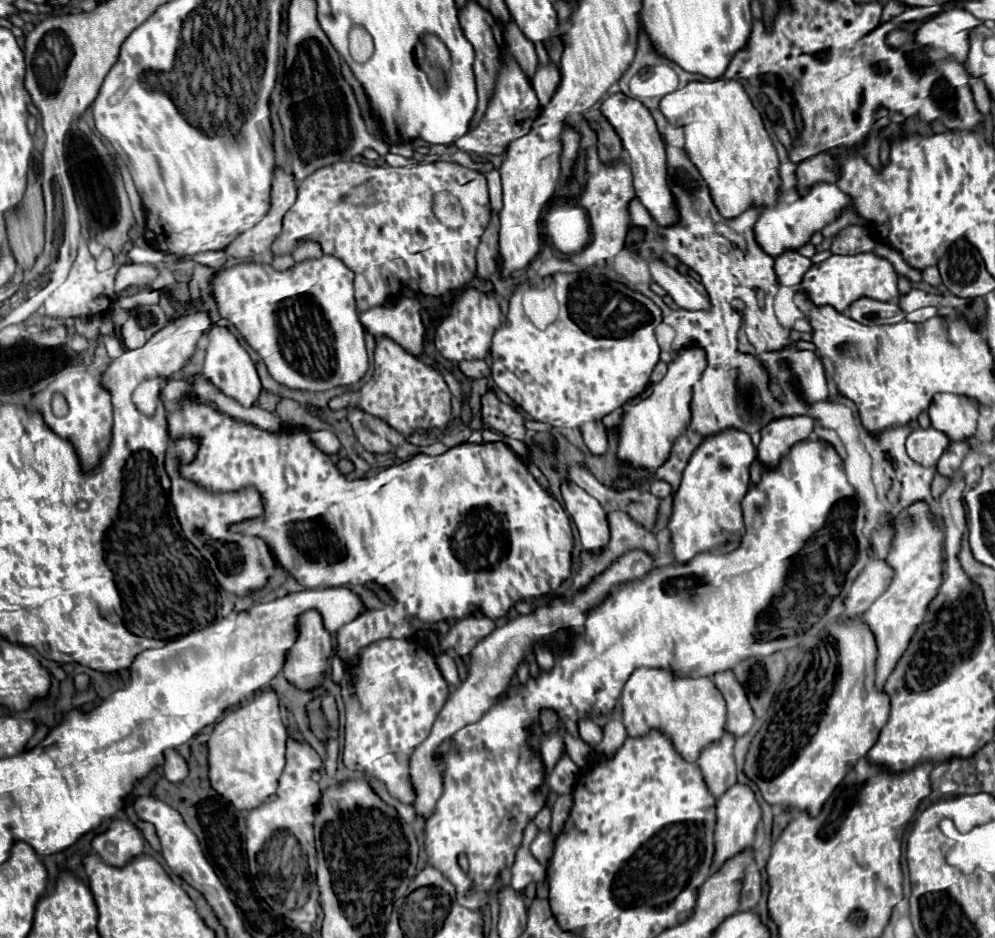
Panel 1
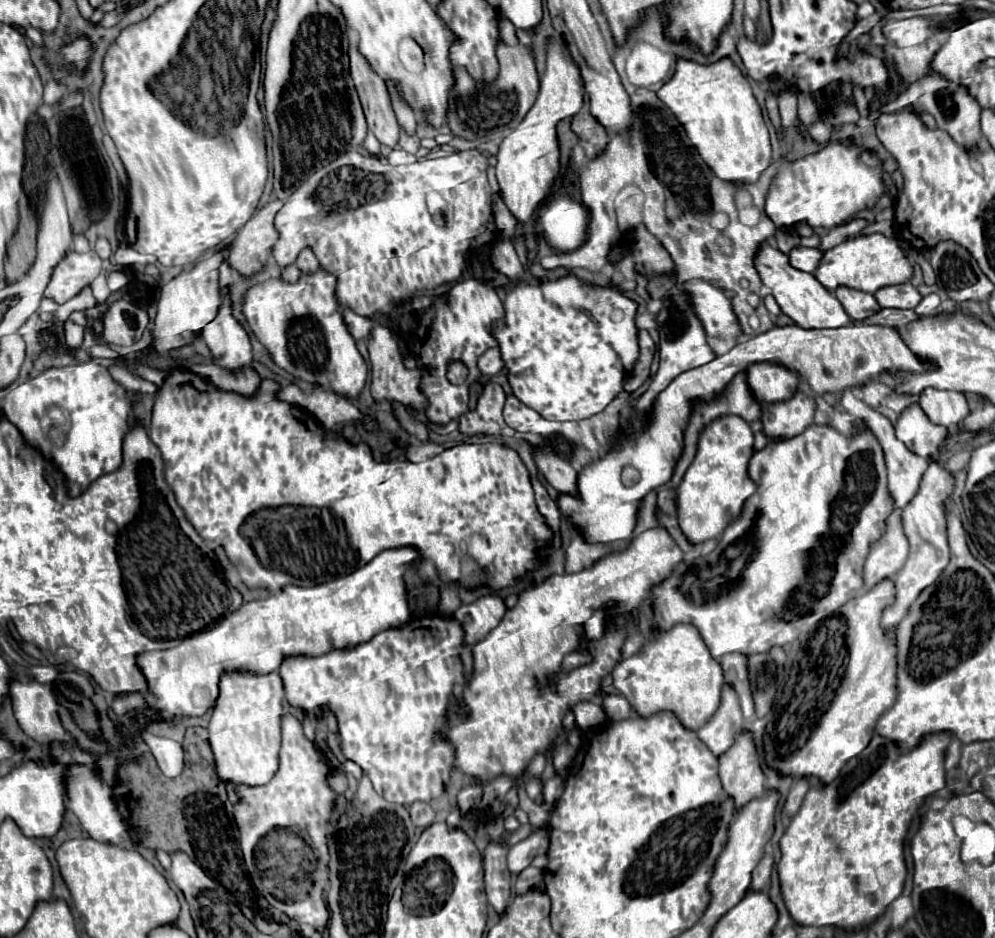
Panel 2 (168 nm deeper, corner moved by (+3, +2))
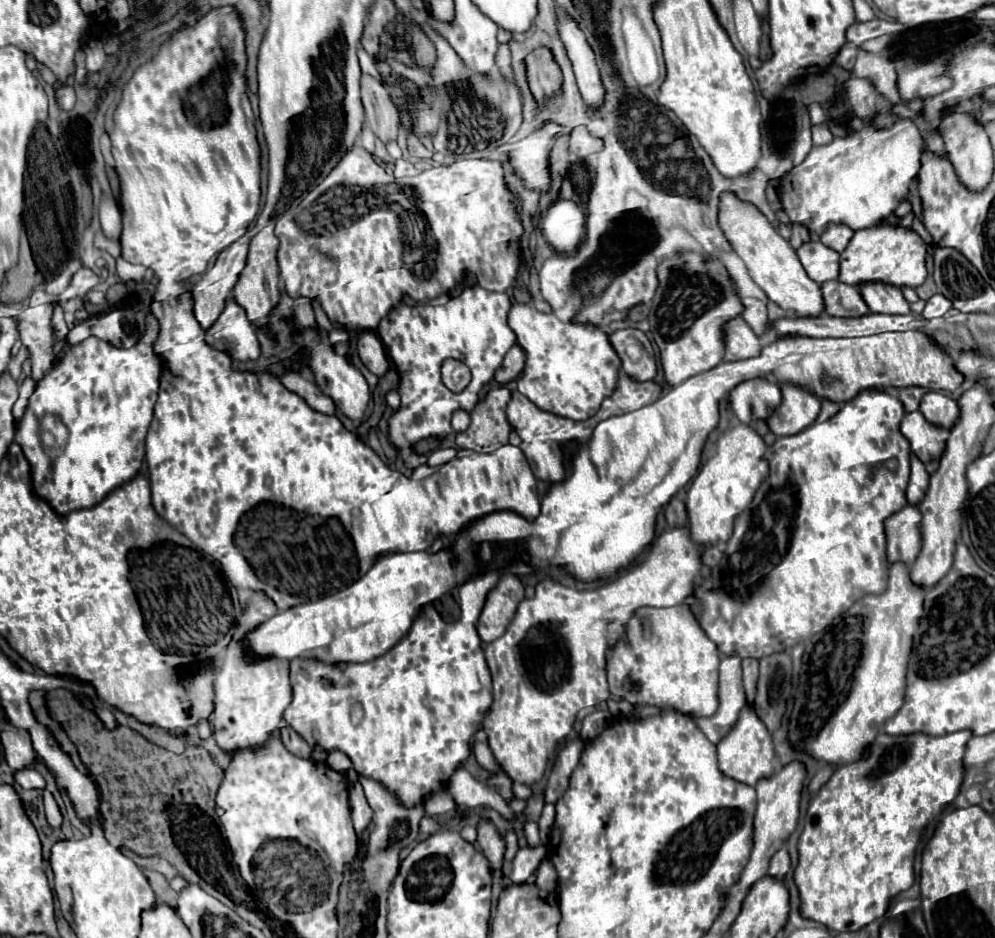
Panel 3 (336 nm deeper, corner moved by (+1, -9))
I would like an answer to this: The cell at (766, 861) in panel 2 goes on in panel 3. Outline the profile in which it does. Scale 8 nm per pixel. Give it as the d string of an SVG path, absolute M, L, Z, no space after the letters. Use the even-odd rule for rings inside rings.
M783 847L779 849L773 857L771 857L771 867L769 867L769 875L783 879L783 875L791 869L791 859L789 859L789 851Z

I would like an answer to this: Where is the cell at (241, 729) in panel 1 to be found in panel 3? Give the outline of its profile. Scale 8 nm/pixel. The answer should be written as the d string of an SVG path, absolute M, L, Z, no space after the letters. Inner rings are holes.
M253 591L247 601L245 615L241 617L231 643L219 659L219 671L215 675L215 739L221 749L233 753L241 747L251 747L265 743L269 735L279 727L285 707L291 703L291 683L289 683L289 661L287 659L253 659L245 649L245 637L259 627L263 621L277 613L277 605L263 593Z

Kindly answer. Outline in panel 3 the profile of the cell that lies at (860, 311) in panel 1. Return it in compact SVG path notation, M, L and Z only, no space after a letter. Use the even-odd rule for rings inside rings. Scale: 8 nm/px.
M831 279L821 283L825 313L833 317L861 317L867 315L869 309L863 303L863 297L853 285L845 285L839 279Z

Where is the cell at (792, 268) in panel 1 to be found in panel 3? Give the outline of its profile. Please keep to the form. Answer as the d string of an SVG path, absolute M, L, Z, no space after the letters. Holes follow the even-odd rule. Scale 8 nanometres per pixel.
M807 241L797 249L797 255L815 283L839 277L839 253L825 247L821 241Z

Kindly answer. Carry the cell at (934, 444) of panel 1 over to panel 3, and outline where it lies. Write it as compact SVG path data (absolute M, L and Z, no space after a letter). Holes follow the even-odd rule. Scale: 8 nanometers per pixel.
M919 411L907 413L903 417L903 421L901 421L901 433L909 439L913 453L923 463L939 459L939 455L945 449L945 441L949 437L947 429L937 427L933 423L927 423L927 419Z

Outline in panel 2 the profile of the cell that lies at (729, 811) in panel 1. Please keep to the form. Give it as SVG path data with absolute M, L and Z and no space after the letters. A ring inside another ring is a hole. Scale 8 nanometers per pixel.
M739 734L733 748L729 748L729 752L719 758L719 778L723 790L733 798L735 810L743 808L755 798L765 796L765 776L759 768L751 734Z

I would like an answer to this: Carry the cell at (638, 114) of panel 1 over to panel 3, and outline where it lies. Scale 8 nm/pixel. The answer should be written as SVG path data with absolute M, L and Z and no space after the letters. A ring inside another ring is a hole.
M569 15L563 17L563 23L559 25L559 35L573 63L577 85L585 103L597 107L599 103L603 103L603 83L599 79L599 69L595 67L595 53L591 51L591 47L587 47L583 31L579 31L579 25Z

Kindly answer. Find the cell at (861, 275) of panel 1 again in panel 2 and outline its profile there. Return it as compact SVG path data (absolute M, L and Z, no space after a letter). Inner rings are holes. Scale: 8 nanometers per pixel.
M883 234L871 236L853 236L843 244L827 250L815 270L815 278L833 292L839 286L853 286L855 290L875 294L879 288L903 284L911 278L913 264L903 256L899 244L893 238L885 238Z

